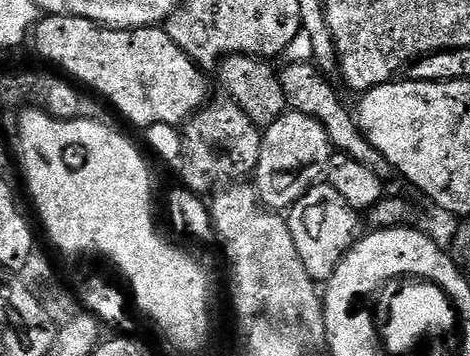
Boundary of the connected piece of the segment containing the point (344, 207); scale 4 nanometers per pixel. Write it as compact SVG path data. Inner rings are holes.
M326 181L310 187L286 212L285 218L289 233L293 233L293 245L297 245L297 253L301 253L305 273L309 273L309 277L319 285L326 284L333 277L339 262L351 252L361 235L360 212L354 211L349 201L345 201L345 197L341 197L341 193Z

